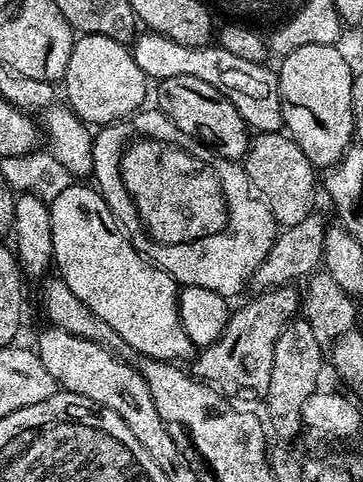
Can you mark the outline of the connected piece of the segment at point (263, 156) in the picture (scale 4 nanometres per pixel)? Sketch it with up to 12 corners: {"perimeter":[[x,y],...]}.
{"perimeter":[[285,132],[255,134],[242,167],[279,226],[315,212],[316,167]]}

